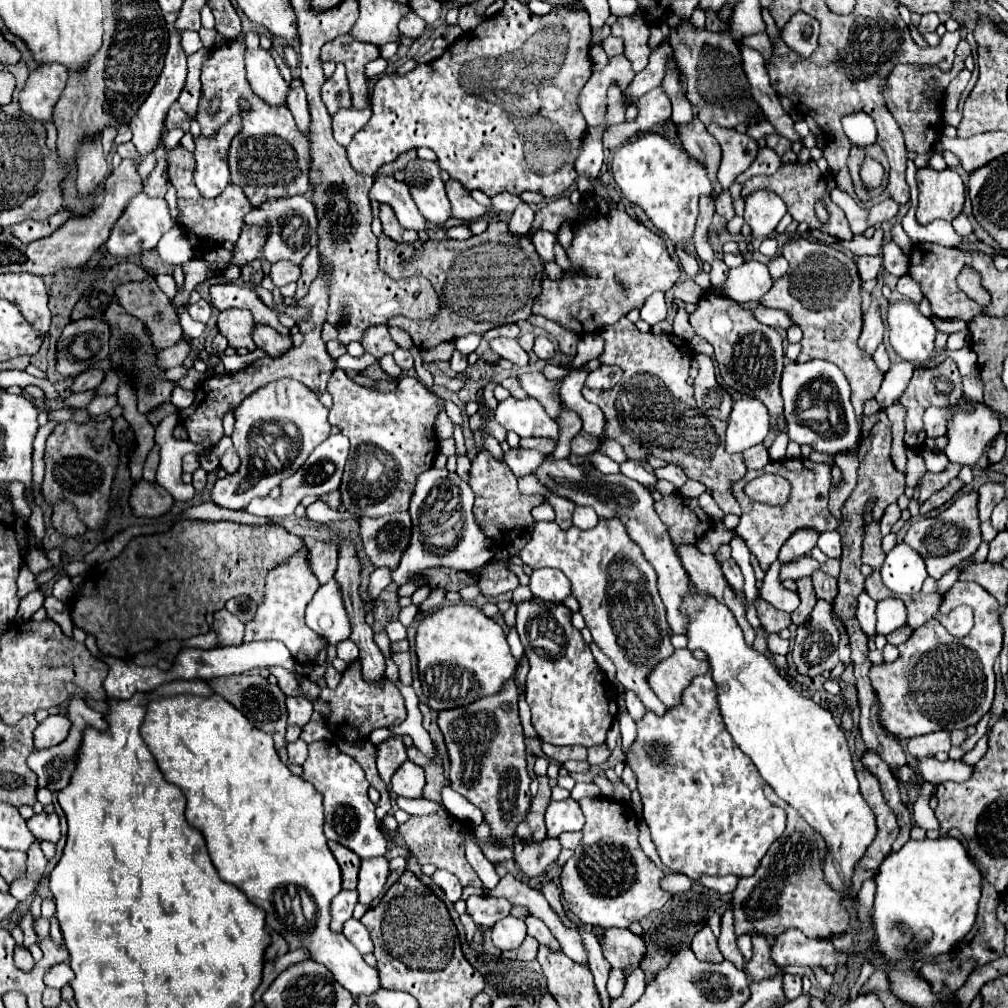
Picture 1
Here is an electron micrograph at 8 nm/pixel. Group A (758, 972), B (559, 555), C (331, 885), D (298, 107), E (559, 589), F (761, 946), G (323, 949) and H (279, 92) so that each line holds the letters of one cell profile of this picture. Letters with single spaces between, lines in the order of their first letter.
A F
B
C G
D
E
H

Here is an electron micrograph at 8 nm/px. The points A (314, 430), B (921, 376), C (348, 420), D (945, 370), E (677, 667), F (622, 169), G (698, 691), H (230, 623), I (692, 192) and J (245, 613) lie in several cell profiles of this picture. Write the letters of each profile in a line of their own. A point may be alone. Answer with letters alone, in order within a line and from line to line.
A
B D
C
E
F I
G
H
J

